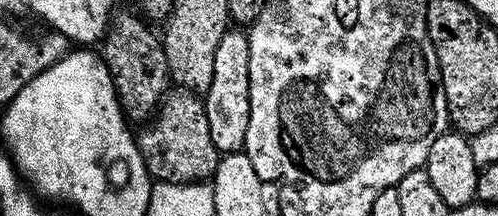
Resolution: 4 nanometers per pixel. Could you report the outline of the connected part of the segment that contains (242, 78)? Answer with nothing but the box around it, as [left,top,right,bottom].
[204,30,250,154]

